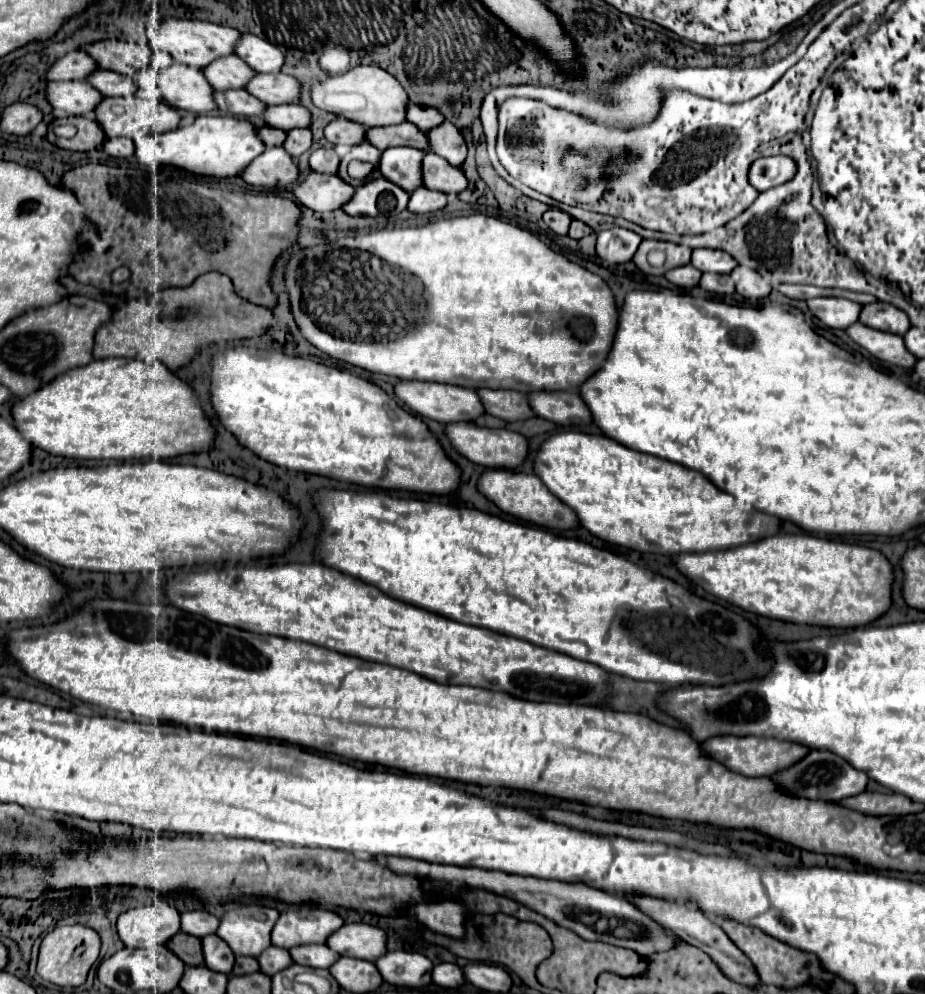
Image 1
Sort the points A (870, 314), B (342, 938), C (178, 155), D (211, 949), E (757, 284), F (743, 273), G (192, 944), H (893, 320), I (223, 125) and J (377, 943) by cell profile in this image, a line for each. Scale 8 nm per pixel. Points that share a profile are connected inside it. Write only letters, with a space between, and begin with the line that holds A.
A H
B J
C I
D
E F
G

